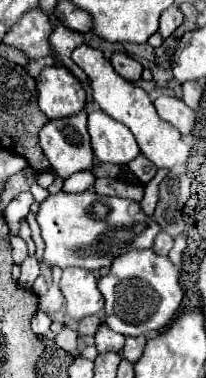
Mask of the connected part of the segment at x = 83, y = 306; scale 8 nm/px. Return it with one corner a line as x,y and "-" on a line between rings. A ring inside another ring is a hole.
66,267
60,279
60,291
66,299
66,313
80,321
104,309
104,297
96,287
98,279
82,267

